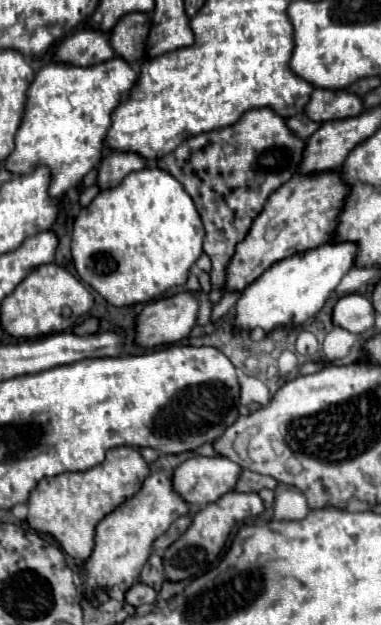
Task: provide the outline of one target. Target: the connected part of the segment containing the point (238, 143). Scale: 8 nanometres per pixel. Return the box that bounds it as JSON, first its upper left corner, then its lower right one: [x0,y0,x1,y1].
[157,108,305,326]

